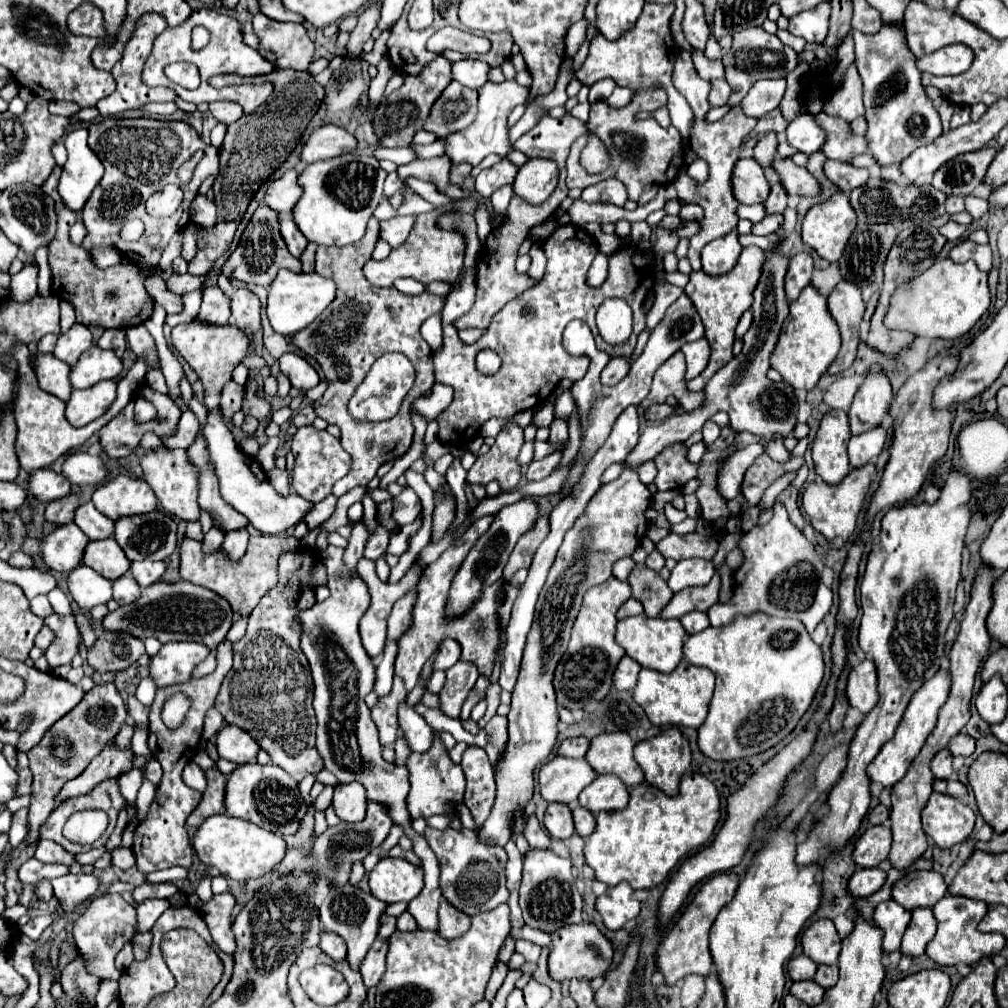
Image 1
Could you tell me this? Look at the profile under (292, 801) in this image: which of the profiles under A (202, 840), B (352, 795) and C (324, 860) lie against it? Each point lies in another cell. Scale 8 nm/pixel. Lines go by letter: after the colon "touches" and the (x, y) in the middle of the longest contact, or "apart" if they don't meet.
A: touches (254, 824)
B: apart
C: apart

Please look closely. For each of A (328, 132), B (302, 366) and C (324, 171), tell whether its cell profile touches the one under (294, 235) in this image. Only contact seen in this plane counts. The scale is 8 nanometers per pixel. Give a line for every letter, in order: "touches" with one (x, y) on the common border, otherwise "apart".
A: apart
B: apart
C: touches (298, 227)

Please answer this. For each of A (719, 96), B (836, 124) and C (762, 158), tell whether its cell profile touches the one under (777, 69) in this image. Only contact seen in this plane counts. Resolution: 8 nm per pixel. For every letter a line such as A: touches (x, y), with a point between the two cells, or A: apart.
A: touches (730, 88)
B: apart
C: apart

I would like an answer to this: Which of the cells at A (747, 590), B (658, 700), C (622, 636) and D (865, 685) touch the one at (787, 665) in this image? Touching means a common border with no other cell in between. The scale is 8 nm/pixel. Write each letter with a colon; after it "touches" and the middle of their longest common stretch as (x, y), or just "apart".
A: touches (766, 614)
B: touches (713, 688)
C: touches (682, 647)
D: apart

